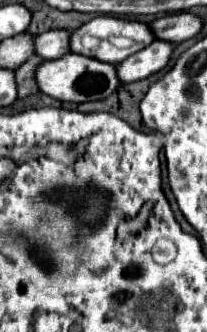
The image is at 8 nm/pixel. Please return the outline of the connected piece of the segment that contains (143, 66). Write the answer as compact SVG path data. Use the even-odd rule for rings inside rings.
M153 41L151 47L145 47L143 51L131 55L129 59L125 59L117 65L119 79L123 83L133 83L133 81L139 81L139 79L147 79L149 75L167 67L173 49L175 49L175 43Z

